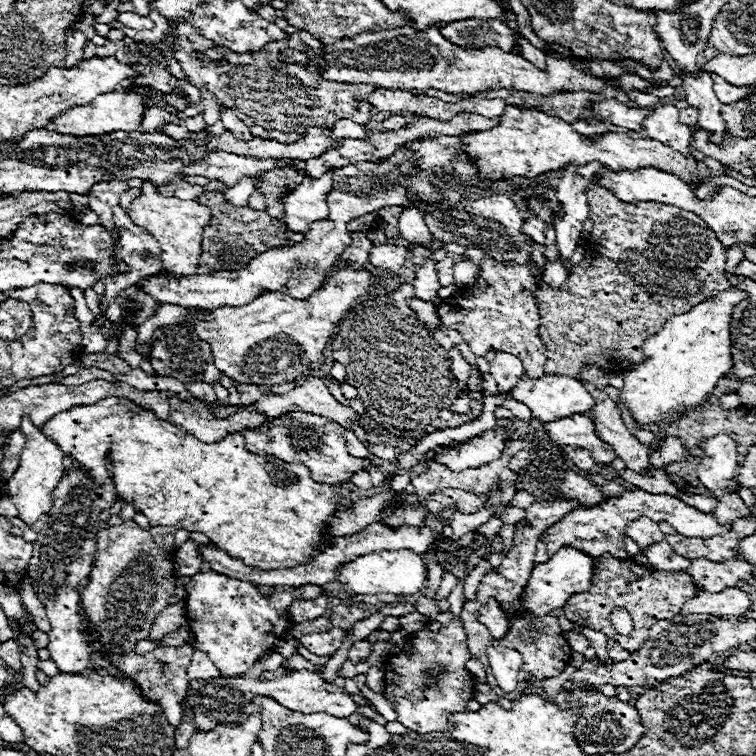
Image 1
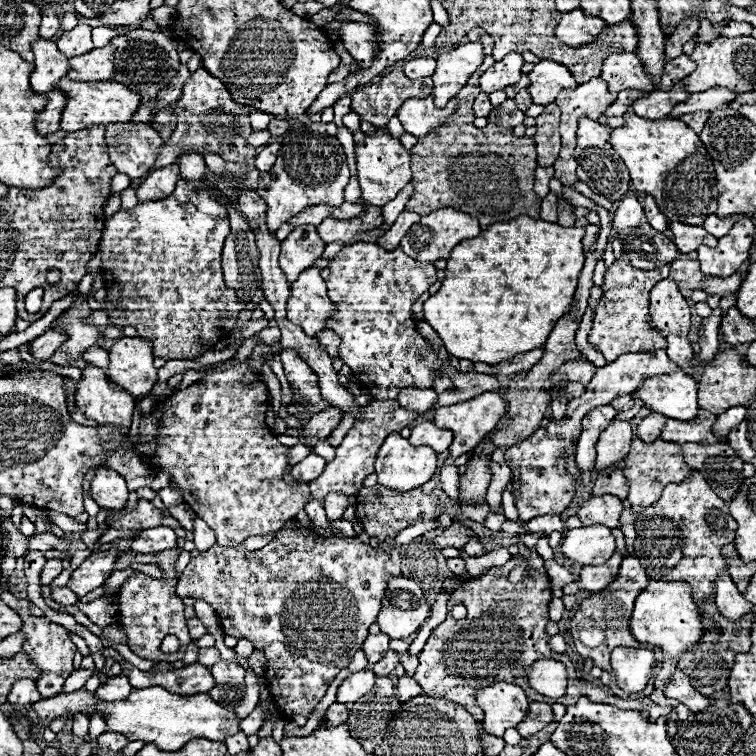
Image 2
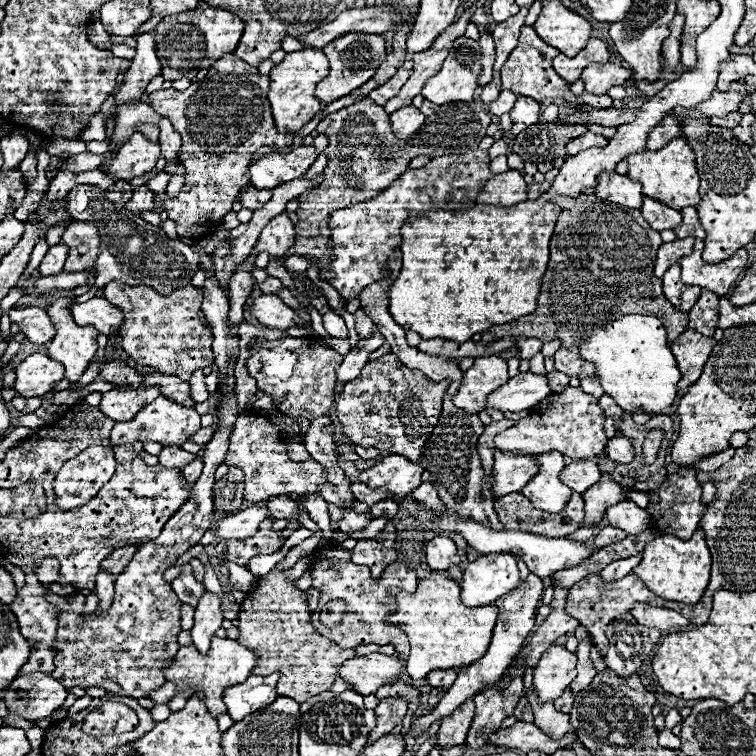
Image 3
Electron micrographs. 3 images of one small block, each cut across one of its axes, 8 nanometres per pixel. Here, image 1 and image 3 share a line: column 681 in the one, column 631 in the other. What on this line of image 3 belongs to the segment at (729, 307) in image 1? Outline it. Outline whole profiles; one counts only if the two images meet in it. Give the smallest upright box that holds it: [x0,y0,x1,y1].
[580,314,682,414]

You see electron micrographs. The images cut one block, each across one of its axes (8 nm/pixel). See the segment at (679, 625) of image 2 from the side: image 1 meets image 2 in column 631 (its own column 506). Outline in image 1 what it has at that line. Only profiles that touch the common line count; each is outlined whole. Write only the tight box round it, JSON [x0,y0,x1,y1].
[482,600,508,638]

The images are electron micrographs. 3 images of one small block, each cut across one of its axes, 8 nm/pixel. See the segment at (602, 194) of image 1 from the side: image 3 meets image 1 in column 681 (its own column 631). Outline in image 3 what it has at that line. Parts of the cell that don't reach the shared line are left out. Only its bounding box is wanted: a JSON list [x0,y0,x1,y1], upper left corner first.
[490,194,688,378]

